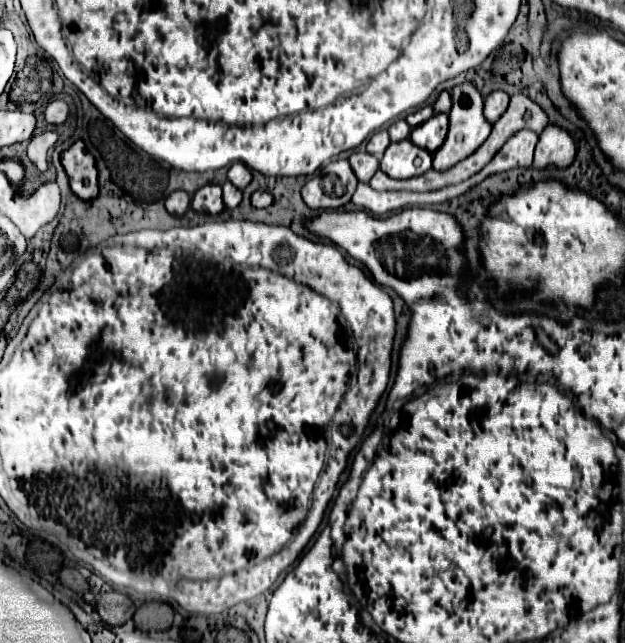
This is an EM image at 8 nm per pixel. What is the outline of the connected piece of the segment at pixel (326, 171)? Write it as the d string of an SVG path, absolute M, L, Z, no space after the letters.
M346 159L326 163L318 173L302 187L302 199L310 209L340 209L350 203L358 179Z

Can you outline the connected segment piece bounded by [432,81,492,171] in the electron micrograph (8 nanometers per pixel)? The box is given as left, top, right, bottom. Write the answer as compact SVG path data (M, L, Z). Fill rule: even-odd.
M460 83L456 85L456 89L450 93L452 95L452 107L450 107L450 113L448 113L448 119L450 119L450 129L448 129L448 135L446 135L446 141L442 143L442 147L434 153L434 169L438 171L444 171L452 165L456 165L462 157L468 157L470 153L474 153L490 135L492 131L492 123L486 121L482 109L484 109L484 99L480 95L480 91L472 85L472 83Z

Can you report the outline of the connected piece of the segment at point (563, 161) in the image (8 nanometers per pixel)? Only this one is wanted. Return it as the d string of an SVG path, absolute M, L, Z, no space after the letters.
M548 123L538 137L534 167L536 169L544 169L548 165L566 167L574 161L574 153L576 153L574 139L568 135L568 131L554 123Z

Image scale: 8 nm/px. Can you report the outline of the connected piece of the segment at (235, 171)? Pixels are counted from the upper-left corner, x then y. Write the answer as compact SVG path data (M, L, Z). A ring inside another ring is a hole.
M234 163L228 171L228 179L232 185L236 185L238 189L244 189L250 181L252 181L252 175L250 175L250 169L244 165L244 163Z

